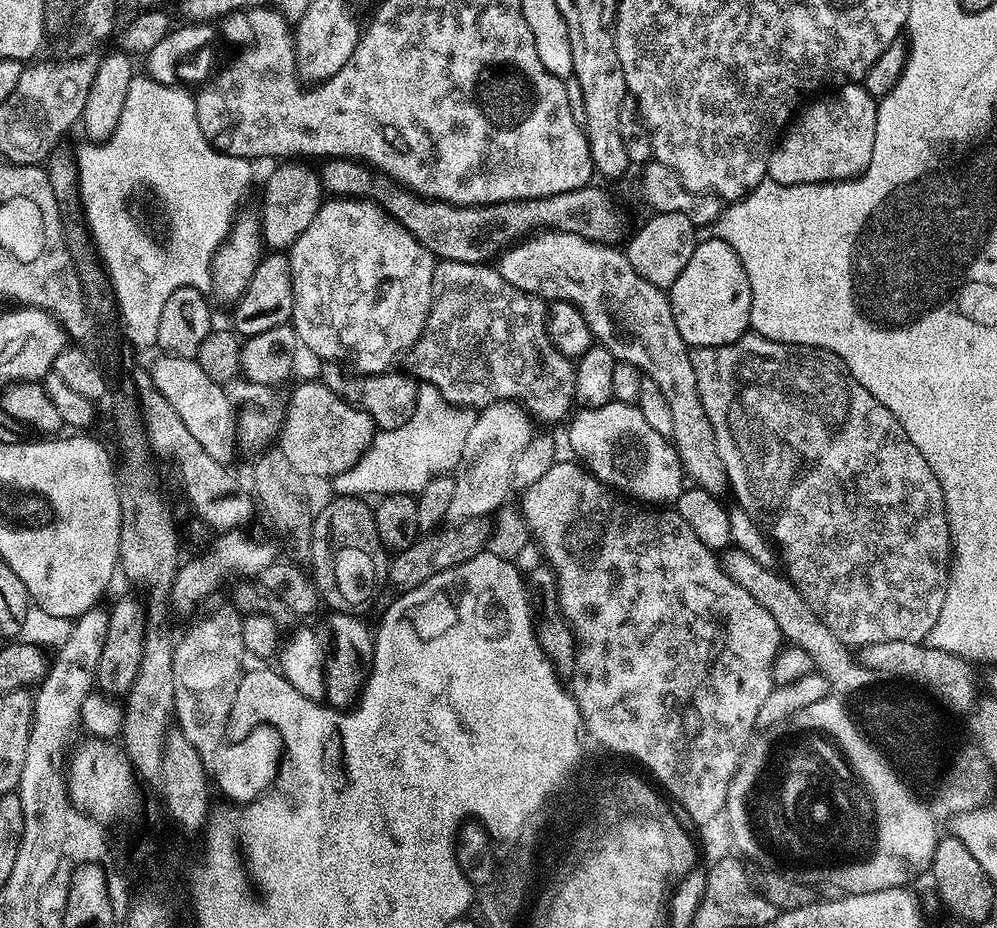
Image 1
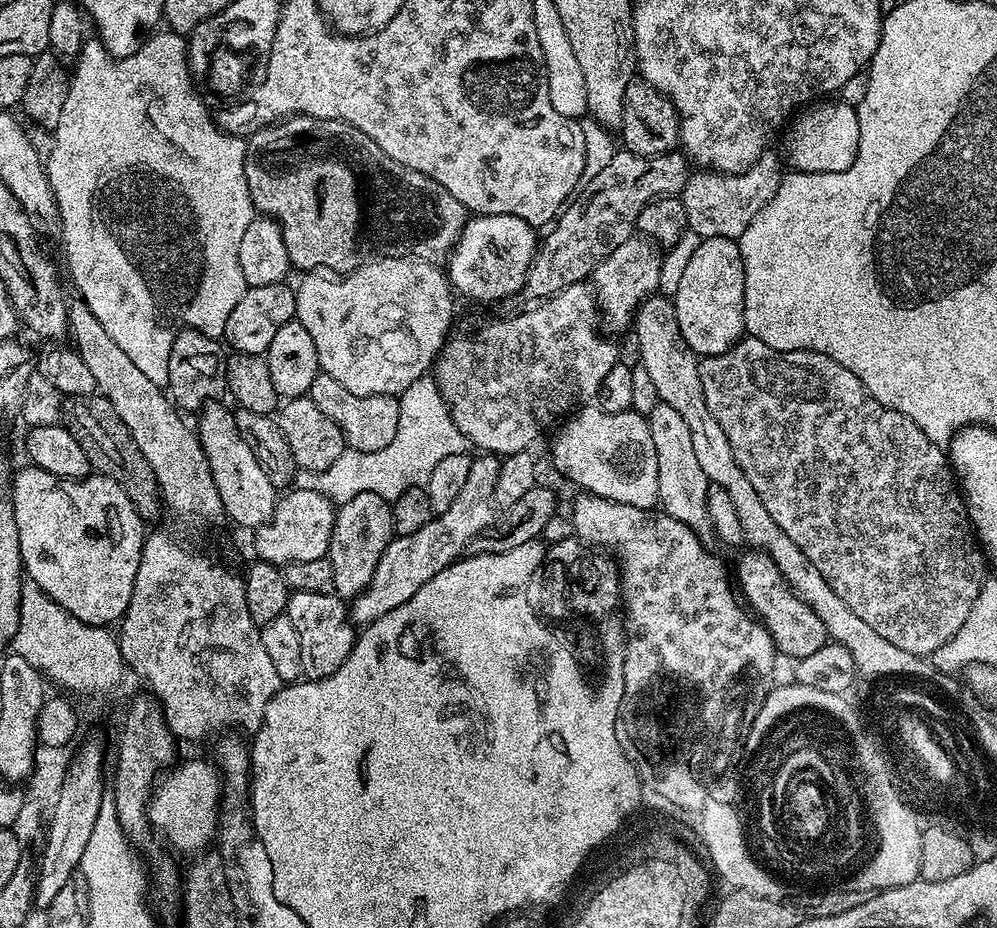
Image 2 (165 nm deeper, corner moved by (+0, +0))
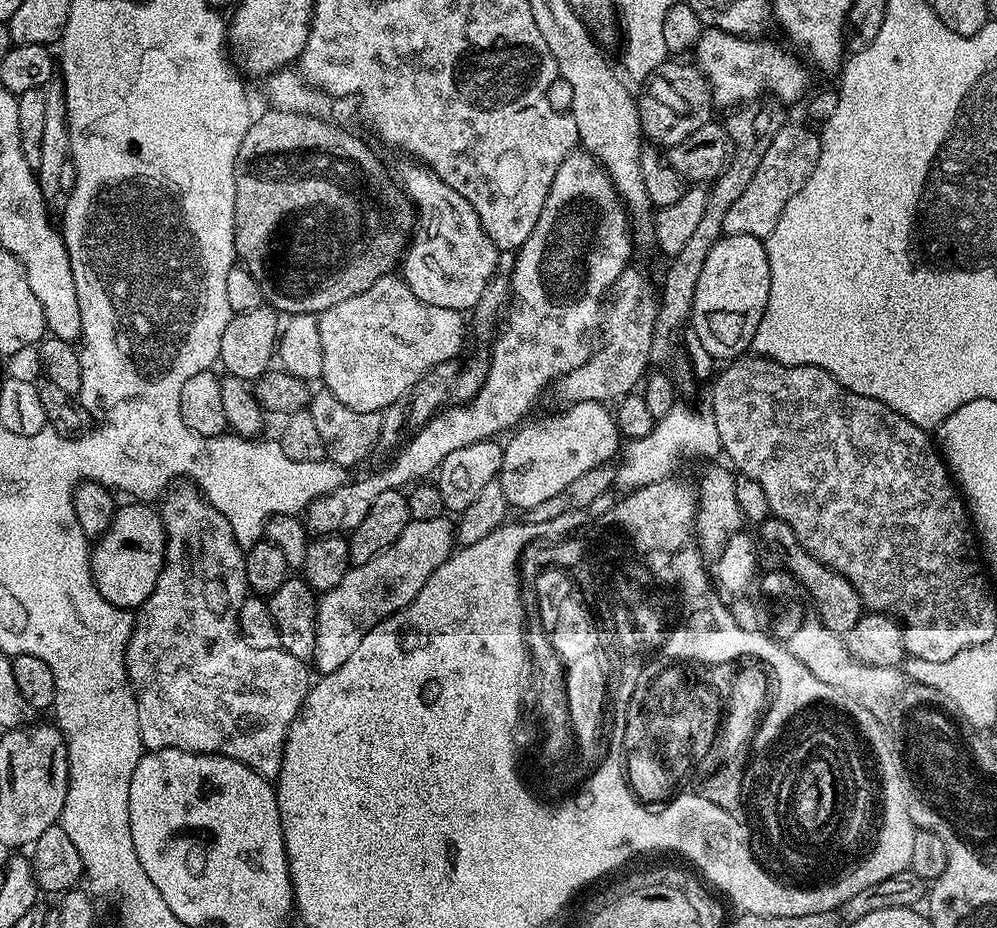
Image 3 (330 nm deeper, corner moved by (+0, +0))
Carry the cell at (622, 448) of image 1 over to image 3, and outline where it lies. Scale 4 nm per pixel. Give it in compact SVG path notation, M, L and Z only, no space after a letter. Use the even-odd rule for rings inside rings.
M598 400L569 404L563 409L565 412L556 412L541 420L529 419L507 437L498 479L513 509L542 506L546 498L554 498L554 494L566 490L574 478L599 464L609 463L611 456L621 451L622 437L615 415L604 408L607 407Z

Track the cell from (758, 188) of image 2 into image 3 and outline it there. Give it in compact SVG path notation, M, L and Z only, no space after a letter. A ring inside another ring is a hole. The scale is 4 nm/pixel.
M785 124L778 130L774 142L770 142L770 150L758 162L758 170L754 170L754 178L750 178L750 186L742 190L738 202L730 206L724 219L724 230L727 235L750 234L767 238L772 233L774 226L778 226L778 218L782 218L782 210L786 210L786 202L802 190L806 178L814 170L814 166L820 157L821 137L816 136L807 128L809 125Z

